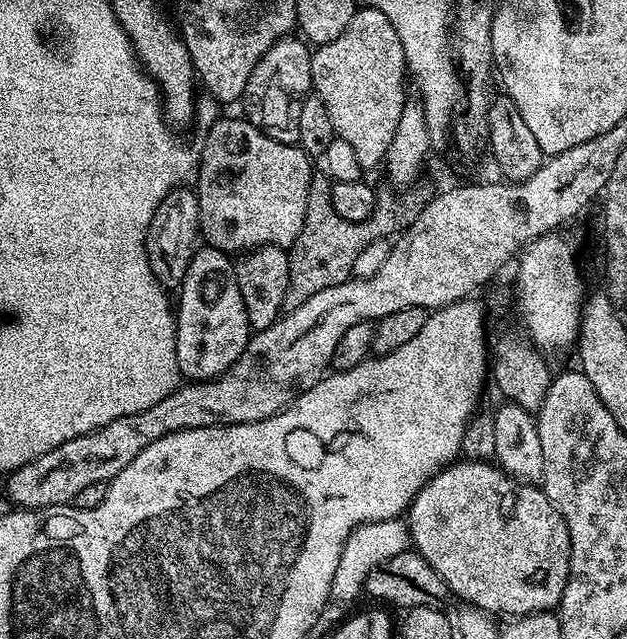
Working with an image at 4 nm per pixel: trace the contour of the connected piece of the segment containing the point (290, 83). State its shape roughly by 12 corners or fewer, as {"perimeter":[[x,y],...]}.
{"perimeter":[[296,35],[251,70],[244,115],[297,144],[312,86],[310,45]]}

